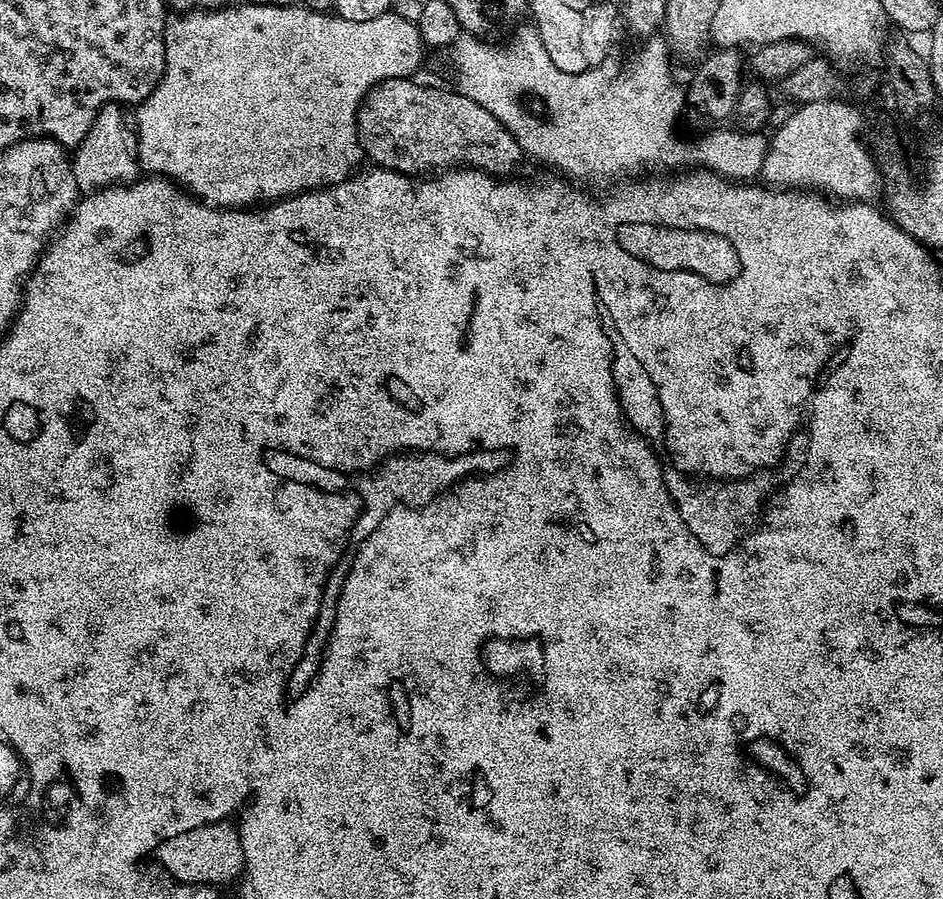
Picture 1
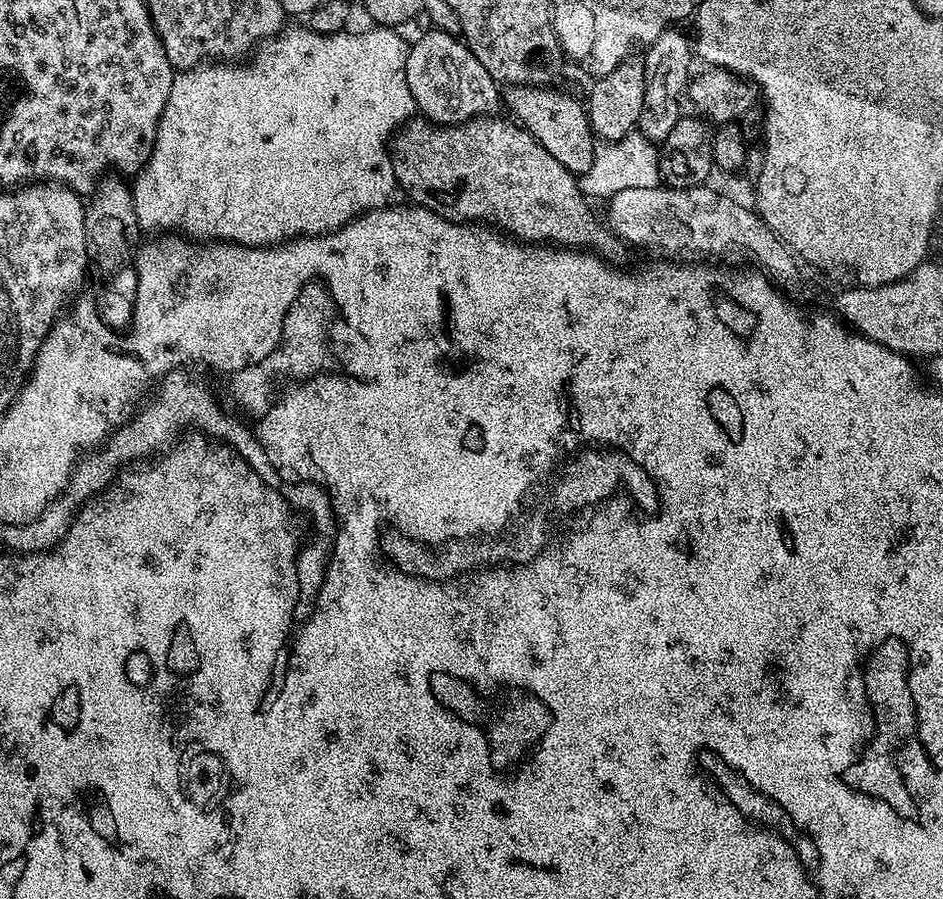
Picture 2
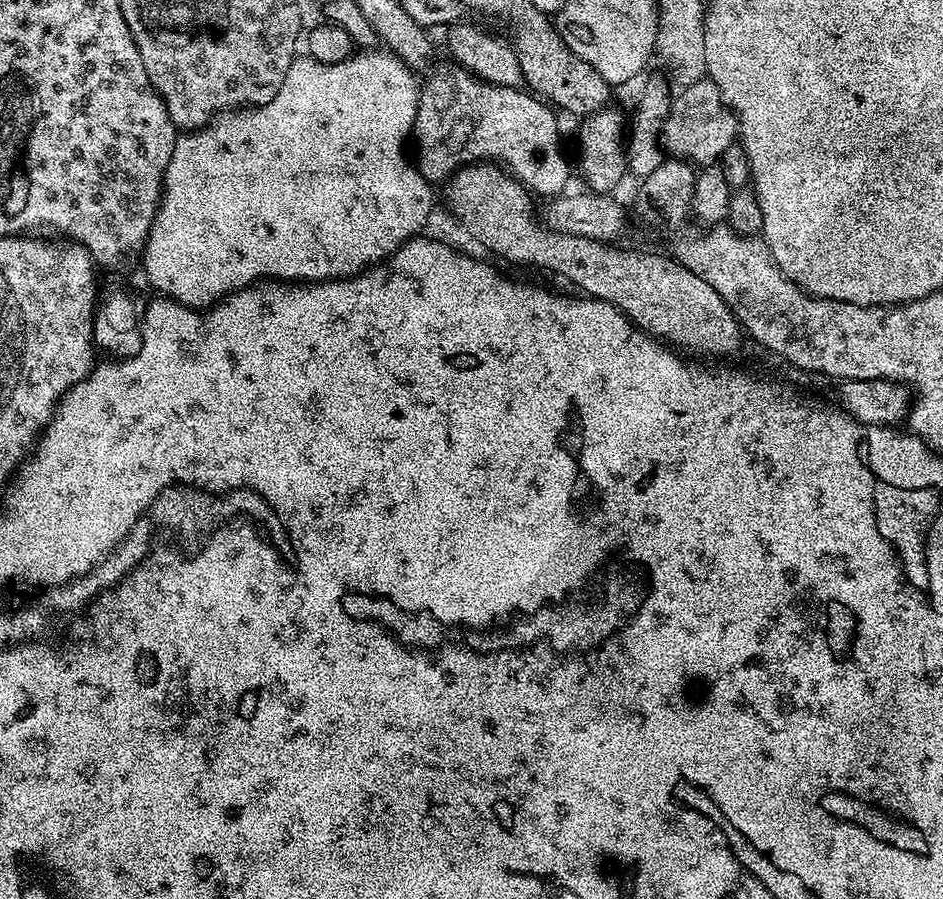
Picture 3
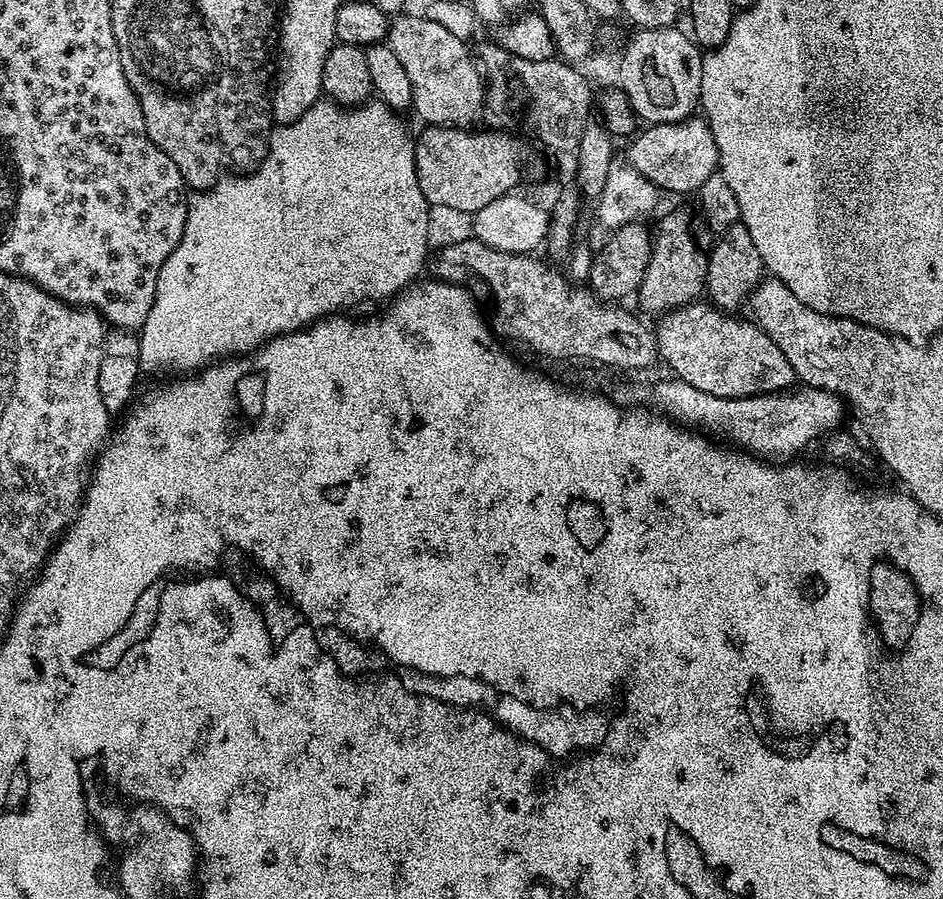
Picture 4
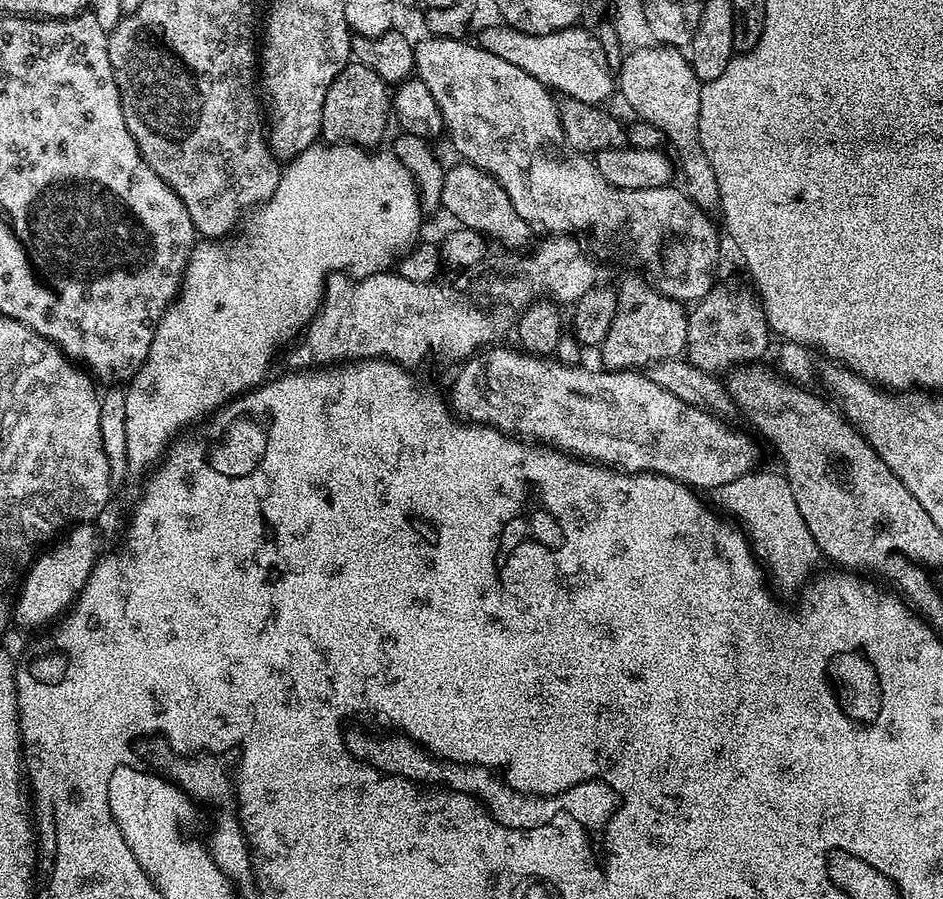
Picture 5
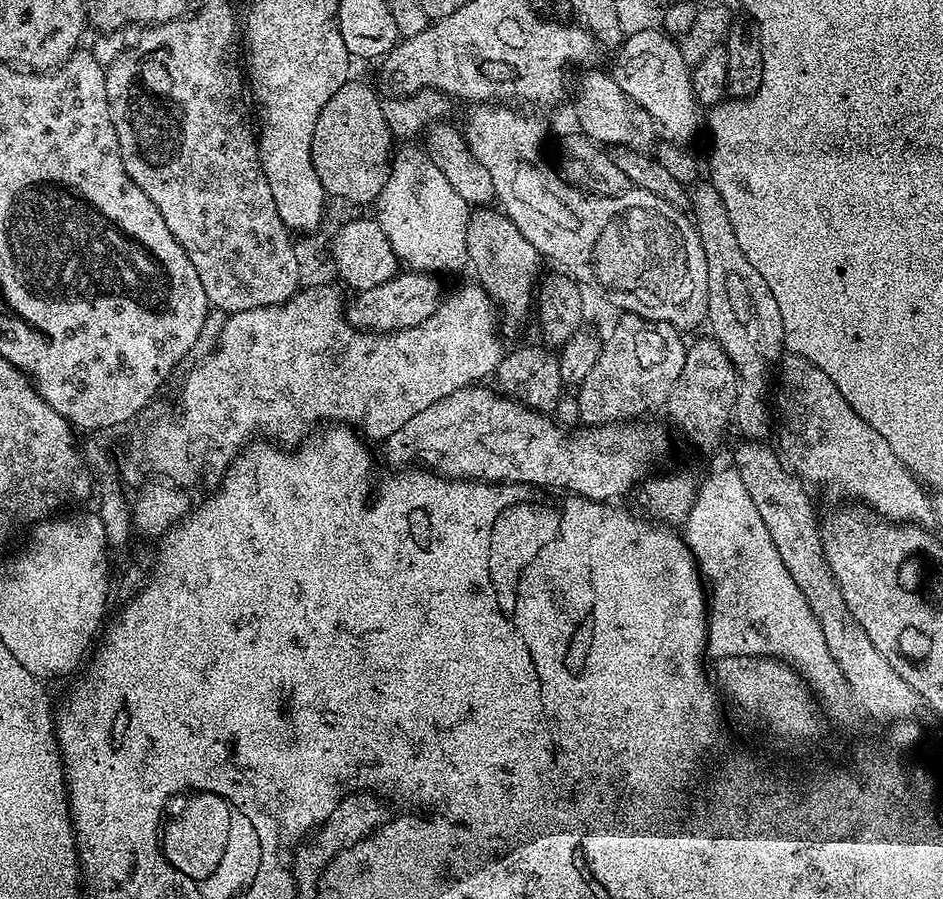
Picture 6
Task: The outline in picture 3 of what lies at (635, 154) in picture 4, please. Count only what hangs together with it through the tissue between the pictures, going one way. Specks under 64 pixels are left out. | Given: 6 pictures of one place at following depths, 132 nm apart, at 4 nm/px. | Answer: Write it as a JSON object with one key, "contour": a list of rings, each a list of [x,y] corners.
{"contour":[[[702,79],[673,95],[662,129],[662,147],[669,157],[686,160],[693,166],[714,164],[719,161],[726,146],[737,143],[737,140],[735,111],[720,99],[713,80]]]}

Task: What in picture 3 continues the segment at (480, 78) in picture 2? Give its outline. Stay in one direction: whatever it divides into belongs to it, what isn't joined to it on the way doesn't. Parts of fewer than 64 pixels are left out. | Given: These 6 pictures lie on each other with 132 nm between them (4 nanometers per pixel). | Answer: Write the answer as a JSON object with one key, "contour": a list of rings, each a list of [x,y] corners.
{"contour":[[[449,65],[436,69],[425,84],[423,81],[420,88],[419,110],[416,112],[413,128],[420,157],[414,160],[414,164],[420,169],[424,179],[429,182],[444,182],[469,164],[492,161],[503,165],[537,197],[559,197],[567,189],[564,187],[568,184],[568,160],[560,153],[557,113],[545,101],[525,89],[488,84],[460,65]]]}

